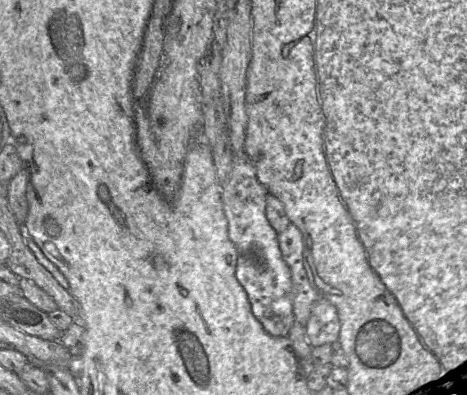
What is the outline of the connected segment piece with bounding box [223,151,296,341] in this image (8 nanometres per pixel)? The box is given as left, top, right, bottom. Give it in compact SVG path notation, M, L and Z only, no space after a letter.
M233 151L231 172L223 183L223 208L228 220L229 238L238 253L236 277L247 293L254 316L276 341L288 338L296 320L291 272L282 257L278 234L266 215L268 197L269 191L261 182L251 158L245 151Z

